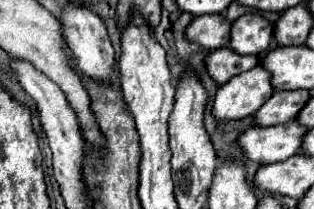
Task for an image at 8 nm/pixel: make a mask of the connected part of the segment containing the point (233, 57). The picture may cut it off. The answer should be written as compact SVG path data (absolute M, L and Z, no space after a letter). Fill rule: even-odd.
M218 48L212 54L208 54L206 58L206 68L208 74L218 82L224 84L230 78L252 70L258 64L258 56L242 56L238 52L234 52L232 48Z

